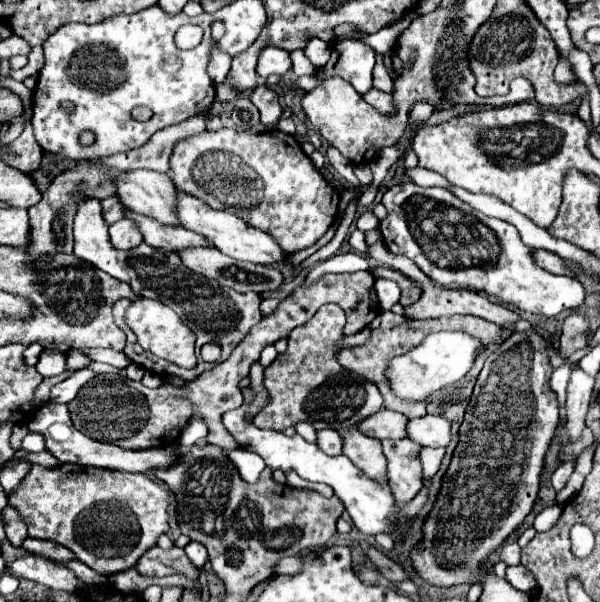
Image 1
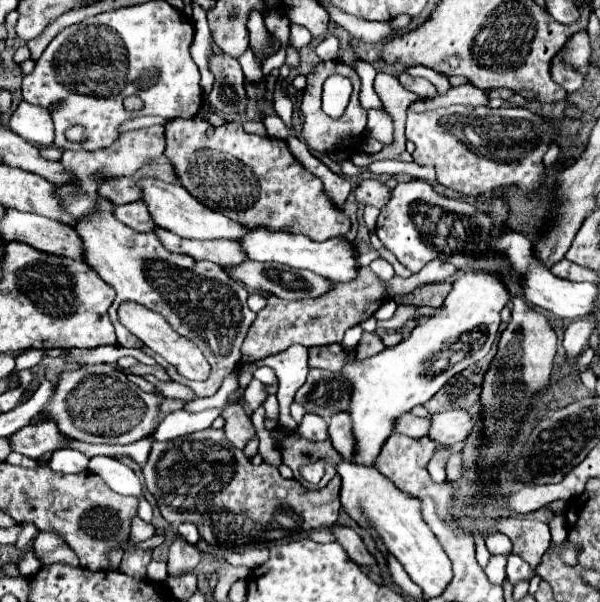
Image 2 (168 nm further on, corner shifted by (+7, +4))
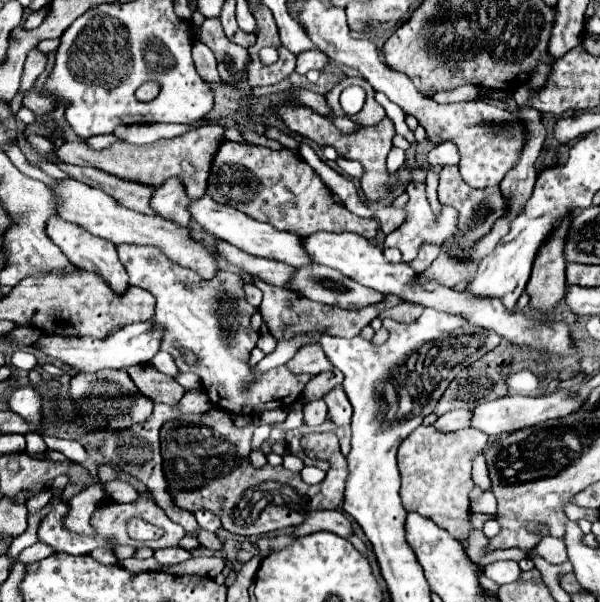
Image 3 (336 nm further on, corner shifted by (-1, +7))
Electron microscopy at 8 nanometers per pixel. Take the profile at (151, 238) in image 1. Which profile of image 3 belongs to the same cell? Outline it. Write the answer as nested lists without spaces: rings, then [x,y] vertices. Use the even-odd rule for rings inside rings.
[[[216,240],[216,254],[224,256],[230,264],[238,266],[242,272],[256,276],[268,284],[274,286],[284,286],[288,282],[288,278],[292,276],[292,266],[280,262],[280,260],[272,260],[272,258],[260,258],[260,256],[252,256],[224,240]]]

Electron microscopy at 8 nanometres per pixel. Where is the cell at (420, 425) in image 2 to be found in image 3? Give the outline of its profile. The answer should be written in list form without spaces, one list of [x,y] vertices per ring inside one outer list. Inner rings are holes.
[[[452,410],[452,412],[446,412],[444,416],[440,416],[434,422],[434,428],[440,430],[440,432],[468,428],[468,414],[470,414],[470,410]]]

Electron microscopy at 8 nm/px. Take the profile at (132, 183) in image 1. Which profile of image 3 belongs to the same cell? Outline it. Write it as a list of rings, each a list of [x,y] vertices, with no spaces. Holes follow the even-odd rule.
[[[204,196],[204,198],[192,200],[192,204],[188,206],[188,212],[206,232],[210,232],[216,238],[222,238],[222,240],[230,242],[232,246],[236,246],[236,248],[240,248],[240,250],[244,250],[248,254],[262,256],[262,258],[274,258],[274,260],[286,262],[288,266],[294,266],[294,268],[302,266],[302,264],[310,264],[308,256],[304,254],[300,236],[296,236],[292,232],[280,232],[272,224],[248,218],[244,212],[240,212],[240,210],[236,210],[232,206],[218,204],[212,198]]]

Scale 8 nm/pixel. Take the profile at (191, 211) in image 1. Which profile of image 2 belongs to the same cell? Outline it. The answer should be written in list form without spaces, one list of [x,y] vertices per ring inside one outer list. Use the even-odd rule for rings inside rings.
[[[252,229],[242,241],[248,259],[254,261],[276,261],[282,265],[290,265],[294,269],[310,269],[330,281],[352,281],[358,269],[356,251],[344,237],[332,237],[328,241],[314,241],[306,235],[294,235],[284,231],[268,231],[268,229]]]

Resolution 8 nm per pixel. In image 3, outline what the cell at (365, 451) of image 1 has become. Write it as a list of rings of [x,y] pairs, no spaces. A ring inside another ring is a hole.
[[[334,388],[326,394],[324,398],[326,406],[328,406],[328,418],[330,422],[334,422],[336,426],[350,426],[350,418],[352,418],[352,406],[344,394],[342,388]]]

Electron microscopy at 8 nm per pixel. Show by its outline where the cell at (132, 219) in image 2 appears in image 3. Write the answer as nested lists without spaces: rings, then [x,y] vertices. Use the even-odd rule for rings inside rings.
[[[170,178],[158,190],[154,190],[150,208],[164,220],[170,220],[178,226],[188,226],[188,202],[190,200],[186,198],[184,190],[180,190],[180,182],[176,182],[176,178]]]

